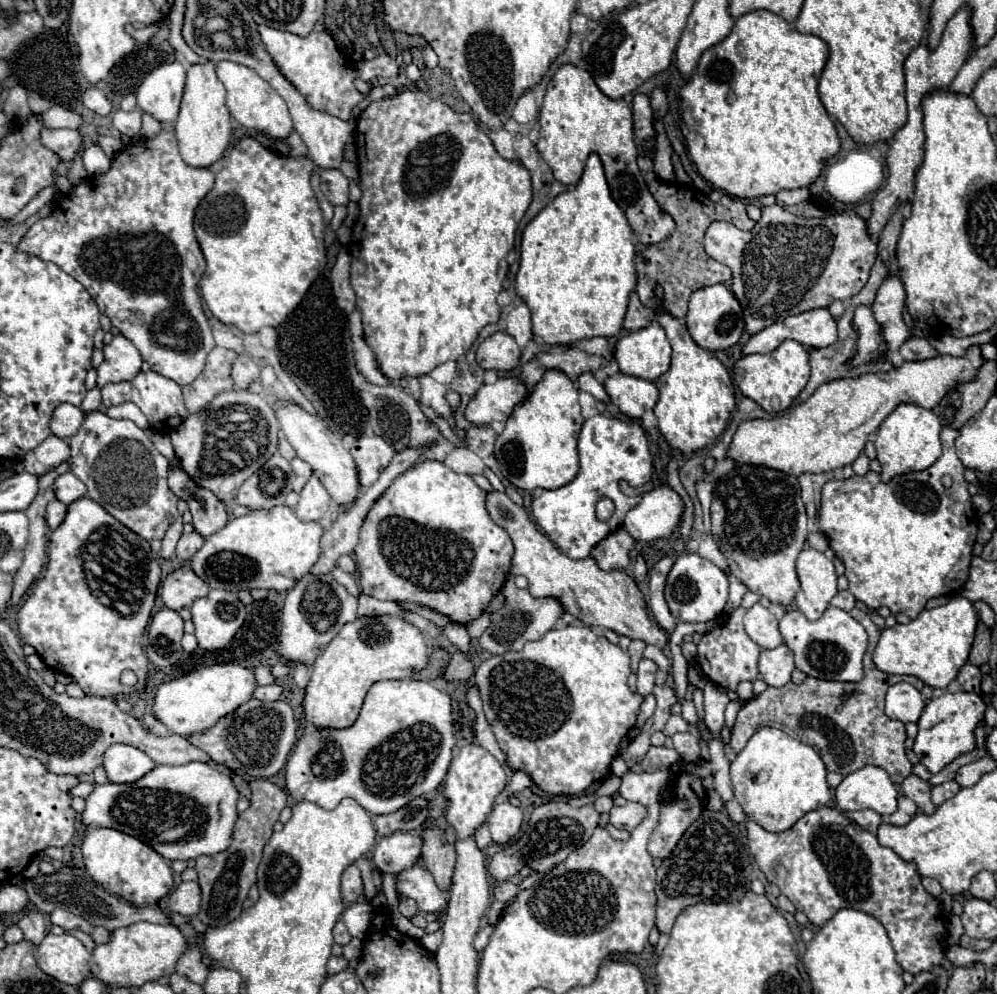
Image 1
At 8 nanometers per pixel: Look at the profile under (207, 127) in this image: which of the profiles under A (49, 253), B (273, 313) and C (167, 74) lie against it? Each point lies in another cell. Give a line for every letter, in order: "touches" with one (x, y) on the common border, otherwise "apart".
A: touches (181, 156)
B: touches (225, 154)
C: touches (182, 96)

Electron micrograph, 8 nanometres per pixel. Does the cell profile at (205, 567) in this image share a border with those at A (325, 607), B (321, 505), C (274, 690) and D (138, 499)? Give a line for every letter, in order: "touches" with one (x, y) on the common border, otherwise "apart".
A: touches (297, 580)
B: touches (302, 520)
C: apart
D: apart

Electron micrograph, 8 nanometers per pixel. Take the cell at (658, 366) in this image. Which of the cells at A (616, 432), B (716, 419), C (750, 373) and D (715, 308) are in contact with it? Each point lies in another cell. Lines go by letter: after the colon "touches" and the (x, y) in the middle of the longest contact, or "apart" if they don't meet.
A: apart
B: touches (670, 346)
C: apart
D: apart

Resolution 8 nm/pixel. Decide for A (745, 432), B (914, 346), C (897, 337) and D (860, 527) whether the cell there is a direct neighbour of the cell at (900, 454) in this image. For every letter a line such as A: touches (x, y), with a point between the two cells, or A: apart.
A: touches (894, 408)
B: apart
C: apart
D: touches (917, 470)

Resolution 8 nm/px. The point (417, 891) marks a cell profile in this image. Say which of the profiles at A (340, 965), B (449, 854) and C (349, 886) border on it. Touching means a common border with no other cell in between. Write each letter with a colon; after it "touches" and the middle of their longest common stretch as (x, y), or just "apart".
A: apart
B: touches (433, 878)
C: apart

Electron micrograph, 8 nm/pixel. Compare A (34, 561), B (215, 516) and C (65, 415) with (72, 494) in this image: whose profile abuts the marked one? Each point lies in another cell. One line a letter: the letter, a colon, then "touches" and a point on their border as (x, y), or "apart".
A: touches (54, 482)
B: apart
C: apart

